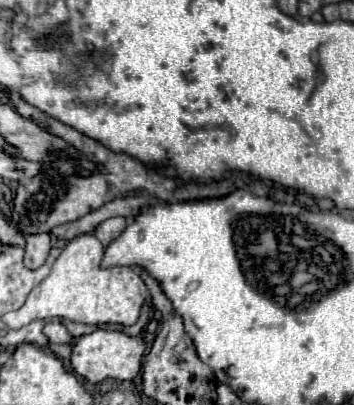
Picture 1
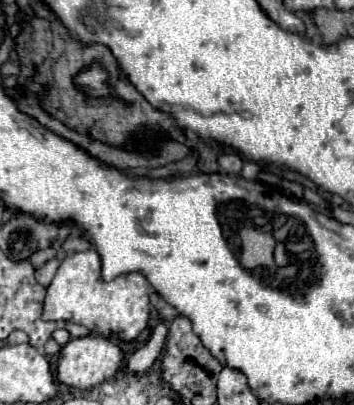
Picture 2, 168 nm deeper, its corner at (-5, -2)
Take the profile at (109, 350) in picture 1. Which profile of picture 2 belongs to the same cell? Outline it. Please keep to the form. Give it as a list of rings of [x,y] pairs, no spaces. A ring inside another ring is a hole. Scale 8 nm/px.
[[[87,335],[79,339],[71,339],[59,353],[59,367],[57,367],[57,379],[61,383],[79,387],[79,389],[89,389],[95,387],[107,379],[111,379],[123,365],[123,349],[109,339],[97,335]]]

